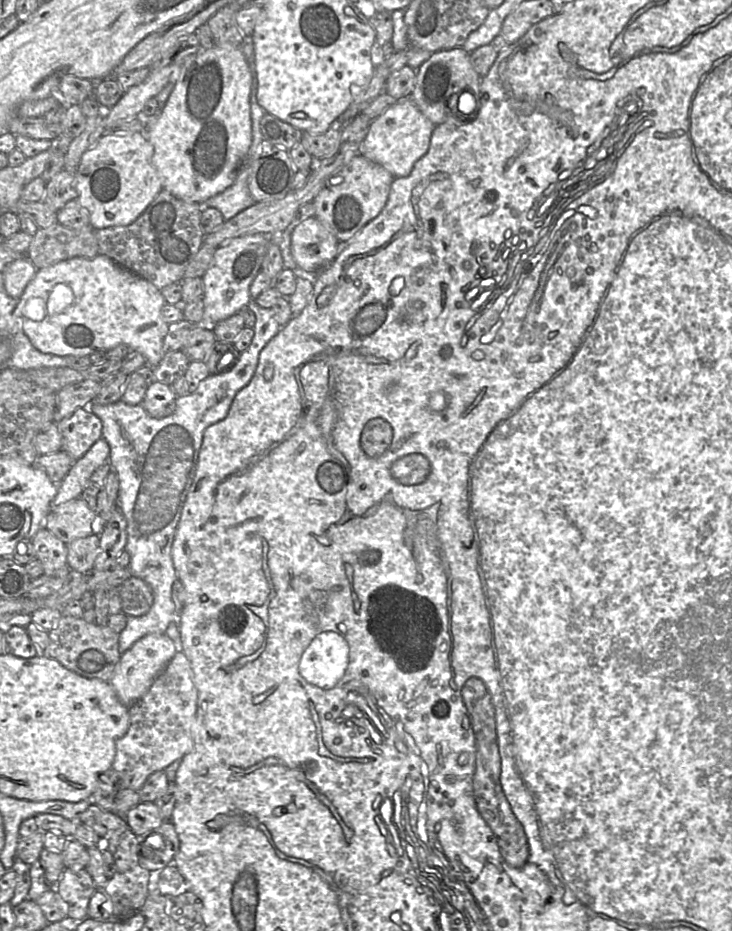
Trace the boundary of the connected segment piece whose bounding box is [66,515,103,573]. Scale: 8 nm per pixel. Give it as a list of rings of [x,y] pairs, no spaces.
[[[97,515],[96,519],[93,520],[92,530],[93,533],[84,538],[77,538],[67,545],[67,562],[71,570],[86,573],[93,569],[94,561],[98,553],[99,547],[99,534],[102,531],[103,527],[97,524]]]

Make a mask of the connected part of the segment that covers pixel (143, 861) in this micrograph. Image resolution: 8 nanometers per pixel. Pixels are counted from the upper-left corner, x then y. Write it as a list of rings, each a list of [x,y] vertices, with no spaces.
[[[169,820],[163,821],[149,835],[140,836],[139,844],[142,844],[140,846],[139,864],[151,873],[158,873],[173,863],[180,846],[178,834],[173,823]]]

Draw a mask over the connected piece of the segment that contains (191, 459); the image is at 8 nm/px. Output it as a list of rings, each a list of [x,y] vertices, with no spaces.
[[[253,299],[248,307],[256,317],[254,336],[249,347],[240,354],[238,362],[230,371],[210,374],[199,383],[195,392],[177,397],[171,415],[153,418],[142,404],[129,405],[122,400],[106,405],[88,402],[83,407],[102,421],[102,438],[110,447],[111,469],[119,477],[117,507],[127,522],[125,550],[130,555],[131,575],[148,583],[154,596],[153,605],[146,614],[128,616],[119,636],[120,654],[152,633],[165,633],[172,641],[179,640],[179,623],[172,599],[172,585],[177,579],[172,544],[196,474],[203,434],[206,428],[225,419],[236,394],[252,379],[262,349],[282,328],[272,308],[263,308]]]

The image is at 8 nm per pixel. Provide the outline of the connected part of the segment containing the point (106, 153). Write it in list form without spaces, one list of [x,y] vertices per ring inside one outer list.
[[[143,131],[105,132],[81,157],[75,173],[78,202],[88,212],[90,225],[95,229],[126,226],[133,223],[163,189],[153,164],[154,147]]]

